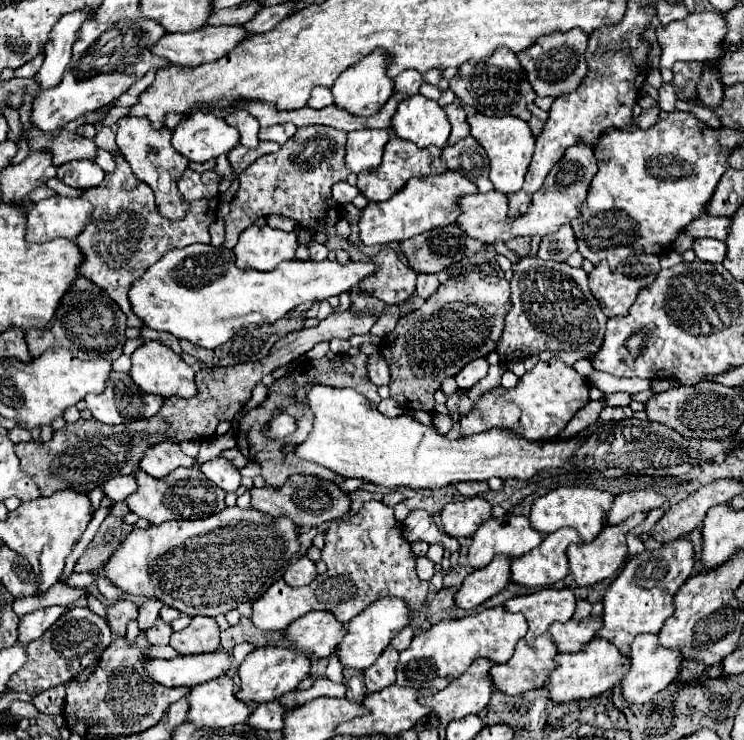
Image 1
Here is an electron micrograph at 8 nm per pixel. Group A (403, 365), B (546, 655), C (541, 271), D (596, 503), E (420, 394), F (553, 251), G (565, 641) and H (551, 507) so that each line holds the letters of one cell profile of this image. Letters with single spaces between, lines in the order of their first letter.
A E
B
C
D H
F
G

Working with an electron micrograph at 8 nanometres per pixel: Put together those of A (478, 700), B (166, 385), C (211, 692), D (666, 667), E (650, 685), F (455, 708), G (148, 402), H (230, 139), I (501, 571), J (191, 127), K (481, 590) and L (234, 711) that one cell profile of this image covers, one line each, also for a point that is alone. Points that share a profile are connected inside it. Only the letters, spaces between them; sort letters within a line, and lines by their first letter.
A F
B
C L
D E
G
H J
I K

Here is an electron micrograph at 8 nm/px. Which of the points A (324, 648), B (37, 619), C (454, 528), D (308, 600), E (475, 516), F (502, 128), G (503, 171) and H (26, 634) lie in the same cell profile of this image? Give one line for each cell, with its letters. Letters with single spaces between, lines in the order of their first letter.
A
B H
C E
D
F G

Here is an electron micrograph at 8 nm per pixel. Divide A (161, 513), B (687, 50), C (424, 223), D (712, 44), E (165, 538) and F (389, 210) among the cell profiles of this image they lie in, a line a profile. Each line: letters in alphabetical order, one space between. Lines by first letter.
A
B D
C F
E

